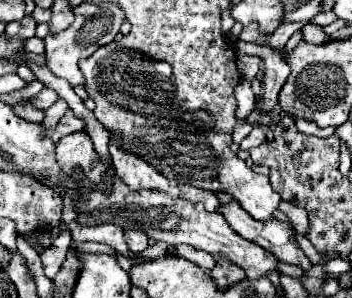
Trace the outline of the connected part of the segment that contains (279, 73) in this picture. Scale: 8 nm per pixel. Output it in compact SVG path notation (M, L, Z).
M246 42L243 49L245 54L259 55L265 61L265 77L263 77L265 93L259 99L261 101L259 111L269 115L275 109L279 91L289 75L289 65L283 57L283 49L273 49L269 45L258 45L253 42Z

